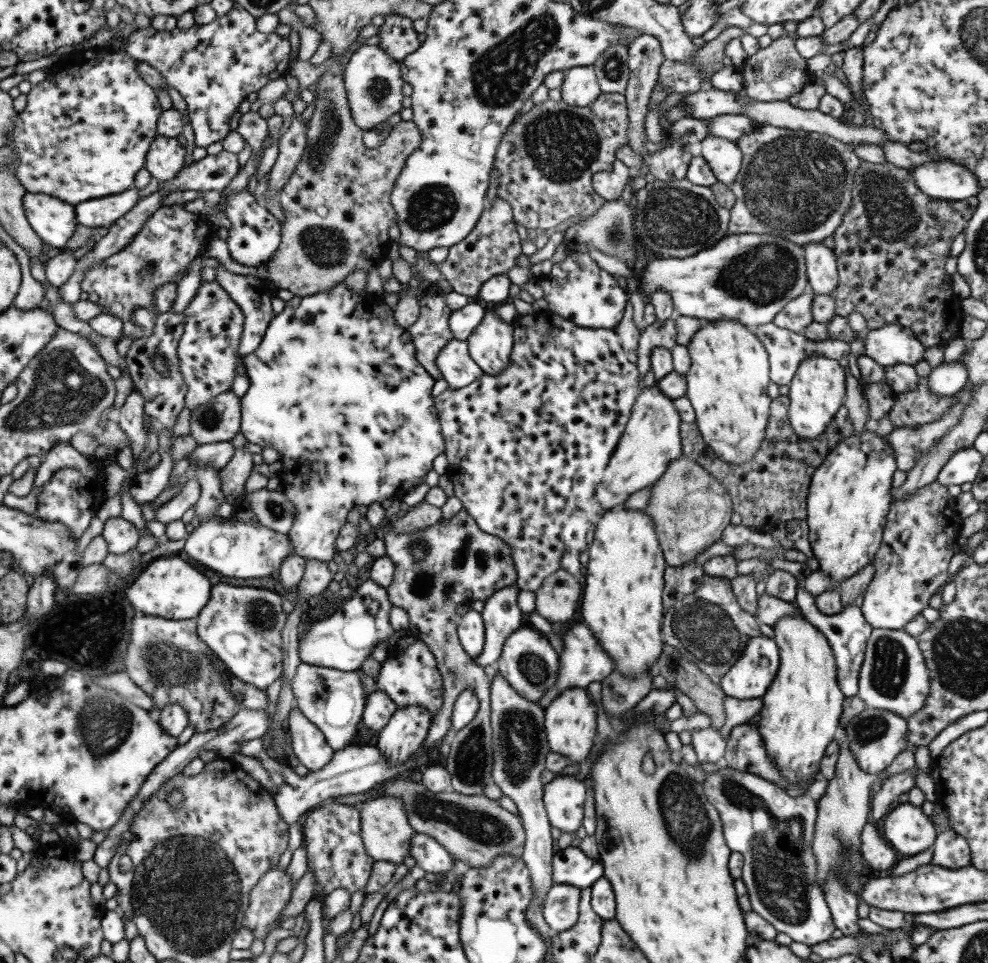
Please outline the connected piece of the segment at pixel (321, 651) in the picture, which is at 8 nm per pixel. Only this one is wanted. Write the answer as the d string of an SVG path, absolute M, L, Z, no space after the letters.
M372 580L354 583L352 596L340 603L329 617L317 621L309 619L297 639L297 654L301 663L318 667L334 668L338 671L358 670L363 660L371 656L374 646L393 634L389 624L389 603L385 588Z

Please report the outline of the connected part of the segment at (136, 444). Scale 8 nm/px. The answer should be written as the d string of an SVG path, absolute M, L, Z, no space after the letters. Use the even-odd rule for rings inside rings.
M132 388L129 394L127 394L123 405L114 415L119 428L123 430L130 440L129 446L133 461L139 458L145 447L145 440L147 439L147 434L145 434L142 424L143 406L144 400L141 393L137 389Z

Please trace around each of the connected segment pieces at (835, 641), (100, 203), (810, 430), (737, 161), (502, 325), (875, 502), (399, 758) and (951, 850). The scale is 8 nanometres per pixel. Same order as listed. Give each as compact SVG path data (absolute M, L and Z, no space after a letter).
M798 587L795 590L794 604L804 617L817 630L821 631L831 647L836 668L836 681L841 694L844 697L852 697L857 694L858 690L858 672L864 656L864 648L867 638L871 632L871 626L865 622L865 618L861 615L860 609L857 606L845 606L838 614L826 616L821 614L815 607L814 597L805 591L803 587Z
M127 188L119 194L104 196L103 198L85 200L74 205L76 224L95 230L99 226L109 227L116 219L121 218L137 202L137 188Z
M811 353L798 364L789 381L787 419L789 425L801 440L815 440L842 405L845 396L845 373L837 360Z
M706 136L701 141L701 158L707 162L715 178L730 186L741 168L741 149L734 140Z
M487 310L483 314L481 322L478 322L465 340L469 357L485 374L491 374L491 376L499 374L509 364L509 352L511 352L511 346L513 346L511 334L513 334L513 331L510 323L503 322L491 310Z
M864 428L836 443L813 472L806 497L809 545L818 560L817 569L837 583L871 563L879 549L895 470L895 457L885 436Z
M417 704L397 708L377 736L375 748L391 766L403 764L422 748L431 714Z
M948 829L939 832L932 844L930 863L951 870L969 866L970 852L967 841Z

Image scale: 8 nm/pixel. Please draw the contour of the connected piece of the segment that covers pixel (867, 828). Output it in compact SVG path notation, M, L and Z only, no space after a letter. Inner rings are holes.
M865 823L859 835L860 855L868 866L875 870L891 870L899 855L889 844L881 839L873 824Z

